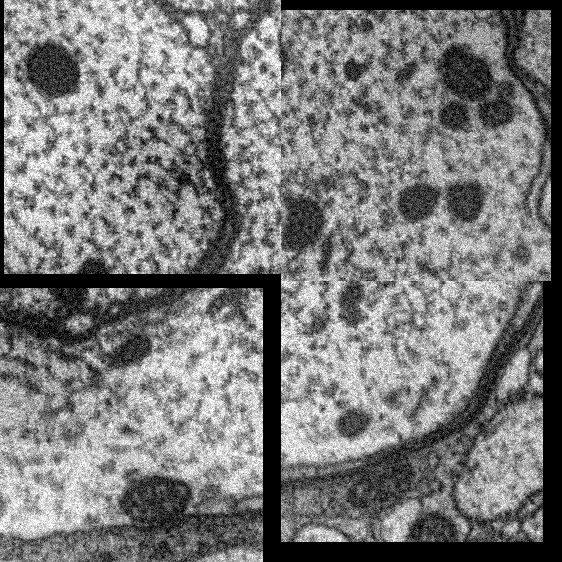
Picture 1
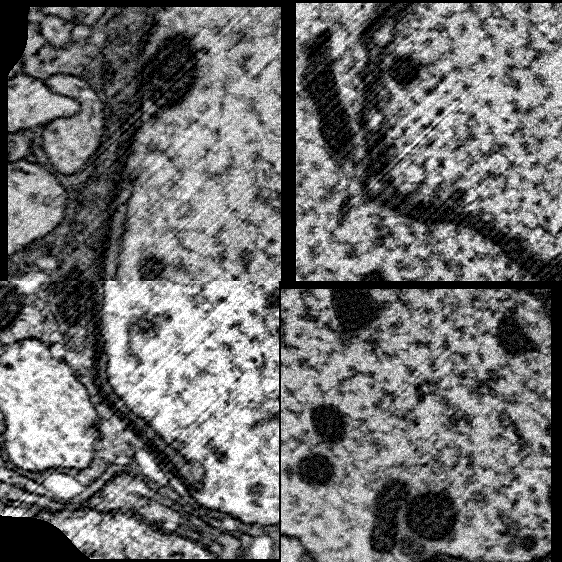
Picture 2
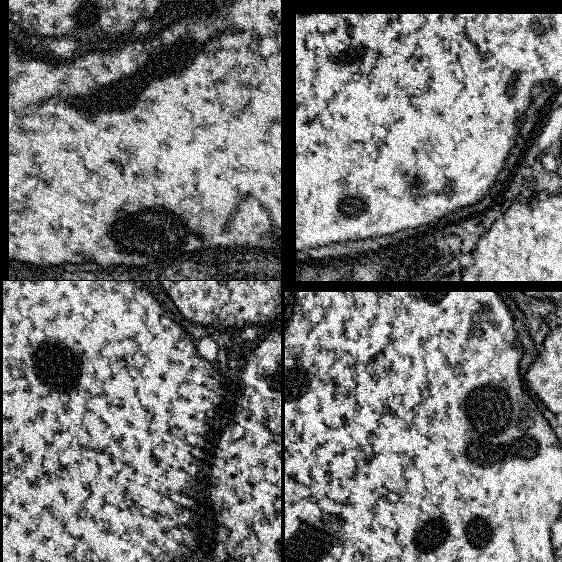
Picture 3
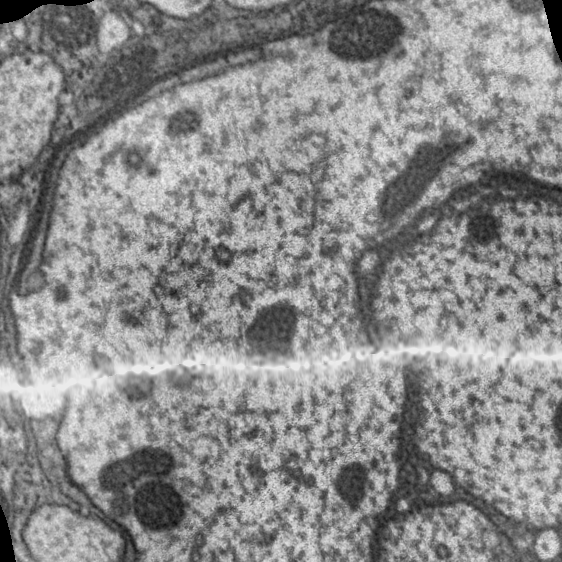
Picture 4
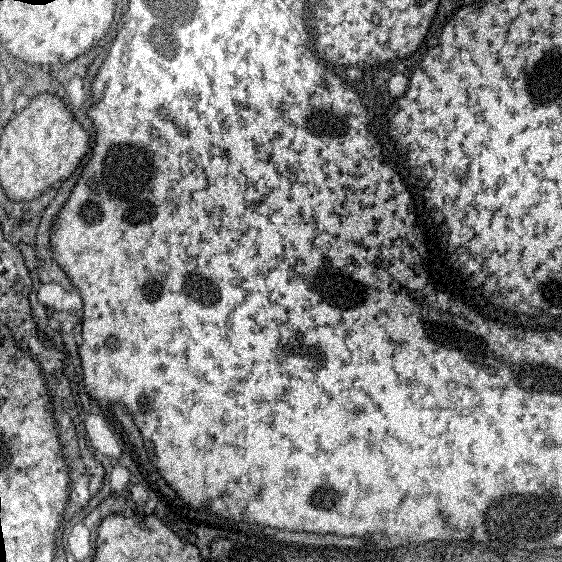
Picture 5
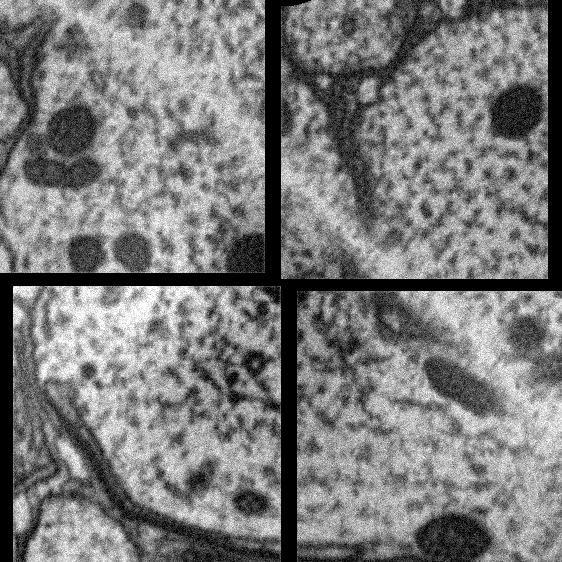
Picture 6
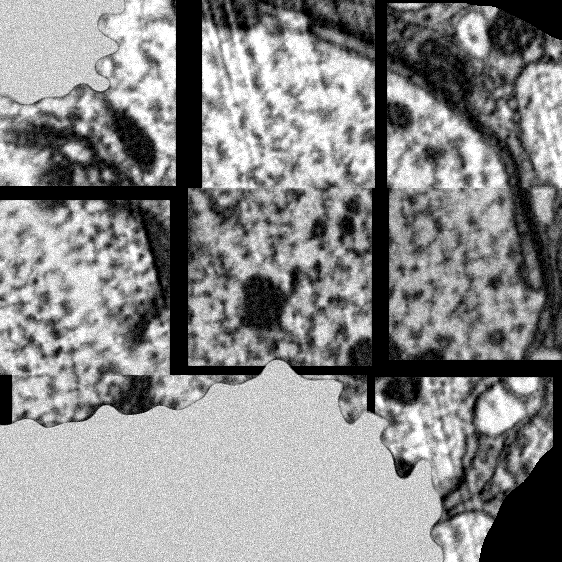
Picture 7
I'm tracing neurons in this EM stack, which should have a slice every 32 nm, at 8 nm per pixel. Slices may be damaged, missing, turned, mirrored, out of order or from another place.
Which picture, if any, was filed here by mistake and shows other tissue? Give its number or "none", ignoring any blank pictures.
none

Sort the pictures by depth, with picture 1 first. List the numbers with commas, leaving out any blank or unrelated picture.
1, 7, 6, 4, 2, 3, 5

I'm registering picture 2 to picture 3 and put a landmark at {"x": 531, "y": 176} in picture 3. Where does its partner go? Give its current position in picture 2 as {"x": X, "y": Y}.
{"x": 117, "y": 436}

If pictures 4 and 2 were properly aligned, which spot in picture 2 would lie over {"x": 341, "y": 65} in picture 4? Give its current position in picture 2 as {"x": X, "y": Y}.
{"x": 184, "y": 111}

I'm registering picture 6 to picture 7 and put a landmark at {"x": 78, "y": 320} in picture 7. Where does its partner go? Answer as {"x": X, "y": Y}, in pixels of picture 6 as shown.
{"x": 410, "y": 203}

